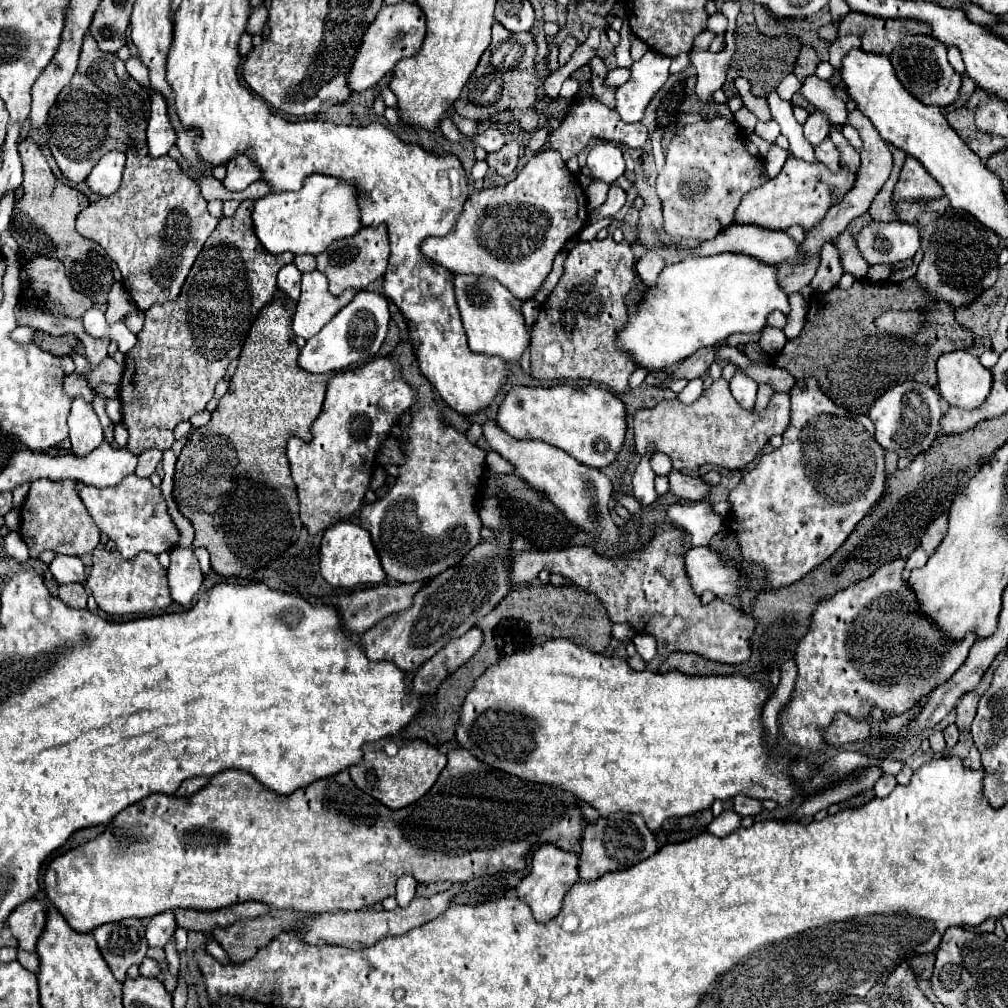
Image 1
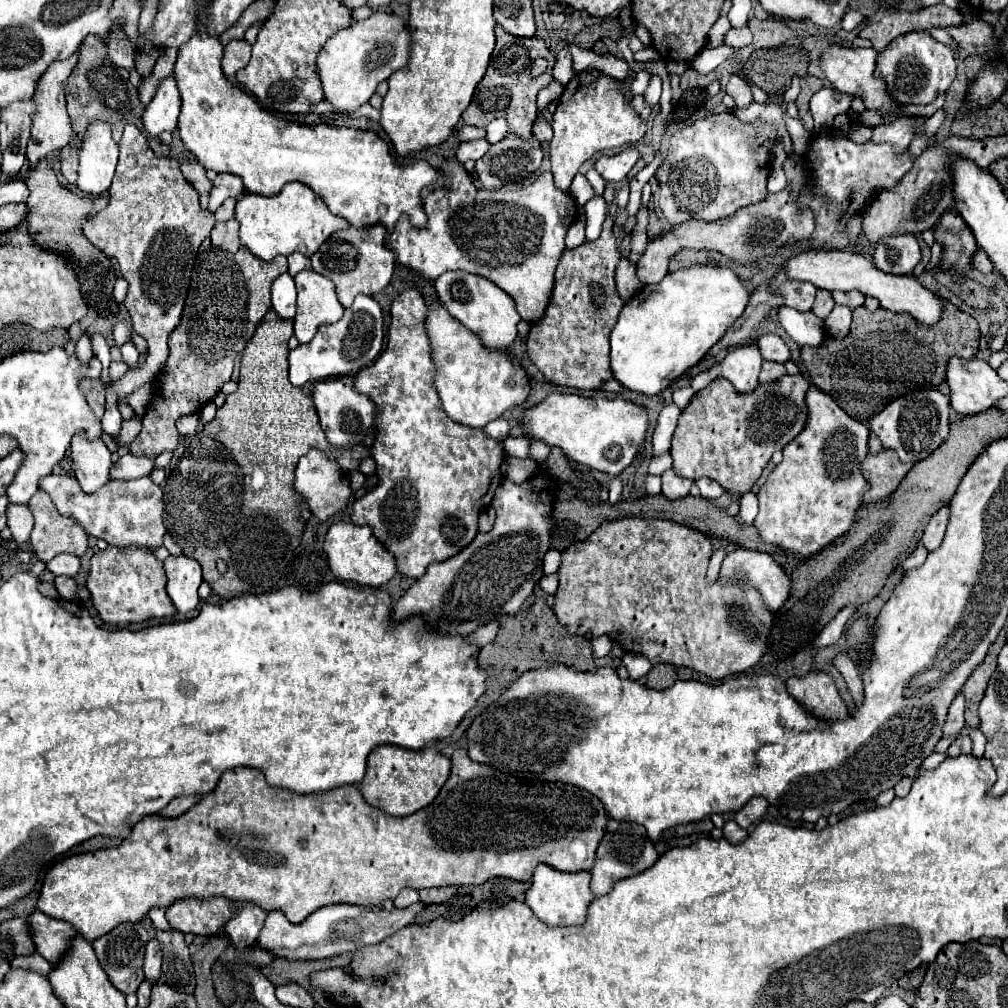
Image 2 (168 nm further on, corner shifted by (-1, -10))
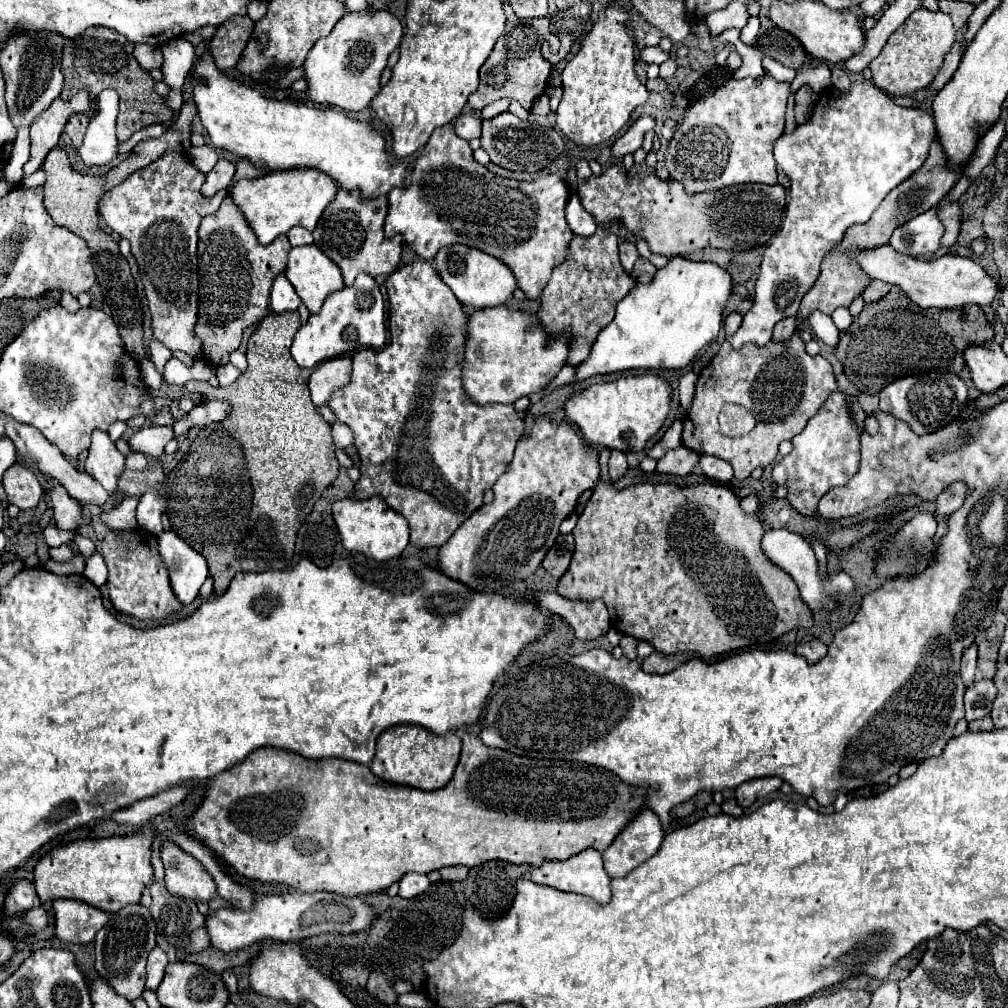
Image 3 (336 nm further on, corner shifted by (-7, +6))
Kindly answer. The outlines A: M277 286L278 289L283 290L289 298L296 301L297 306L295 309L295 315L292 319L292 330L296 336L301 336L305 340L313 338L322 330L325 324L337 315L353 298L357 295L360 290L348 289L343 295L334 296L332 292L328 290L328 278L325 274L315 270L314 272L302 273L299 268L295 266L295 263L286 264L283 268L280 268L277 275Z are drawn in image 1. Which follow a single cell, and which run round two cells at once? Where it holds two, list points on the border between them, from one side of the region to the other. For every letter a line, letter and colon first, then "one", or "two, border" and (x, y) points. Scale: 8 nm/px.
A: two, border (302, 273), (300, 294), (297, 301)

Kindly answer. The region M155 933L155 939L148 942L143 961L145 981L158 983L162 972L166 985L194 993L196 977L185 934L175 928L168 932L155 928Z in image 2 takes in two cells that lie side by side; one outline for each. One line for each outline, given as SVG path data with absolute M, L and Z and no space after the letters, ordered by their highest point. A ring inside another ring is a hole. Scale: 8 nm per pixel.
M155 928L155 933L162 952L165 984L181 992L194 993L196 977L185 934L175 928L168 932Z
M150 939L148 942L145 958L143 961L143 972L145 981L156 984L161 976L162 952L158 940Z

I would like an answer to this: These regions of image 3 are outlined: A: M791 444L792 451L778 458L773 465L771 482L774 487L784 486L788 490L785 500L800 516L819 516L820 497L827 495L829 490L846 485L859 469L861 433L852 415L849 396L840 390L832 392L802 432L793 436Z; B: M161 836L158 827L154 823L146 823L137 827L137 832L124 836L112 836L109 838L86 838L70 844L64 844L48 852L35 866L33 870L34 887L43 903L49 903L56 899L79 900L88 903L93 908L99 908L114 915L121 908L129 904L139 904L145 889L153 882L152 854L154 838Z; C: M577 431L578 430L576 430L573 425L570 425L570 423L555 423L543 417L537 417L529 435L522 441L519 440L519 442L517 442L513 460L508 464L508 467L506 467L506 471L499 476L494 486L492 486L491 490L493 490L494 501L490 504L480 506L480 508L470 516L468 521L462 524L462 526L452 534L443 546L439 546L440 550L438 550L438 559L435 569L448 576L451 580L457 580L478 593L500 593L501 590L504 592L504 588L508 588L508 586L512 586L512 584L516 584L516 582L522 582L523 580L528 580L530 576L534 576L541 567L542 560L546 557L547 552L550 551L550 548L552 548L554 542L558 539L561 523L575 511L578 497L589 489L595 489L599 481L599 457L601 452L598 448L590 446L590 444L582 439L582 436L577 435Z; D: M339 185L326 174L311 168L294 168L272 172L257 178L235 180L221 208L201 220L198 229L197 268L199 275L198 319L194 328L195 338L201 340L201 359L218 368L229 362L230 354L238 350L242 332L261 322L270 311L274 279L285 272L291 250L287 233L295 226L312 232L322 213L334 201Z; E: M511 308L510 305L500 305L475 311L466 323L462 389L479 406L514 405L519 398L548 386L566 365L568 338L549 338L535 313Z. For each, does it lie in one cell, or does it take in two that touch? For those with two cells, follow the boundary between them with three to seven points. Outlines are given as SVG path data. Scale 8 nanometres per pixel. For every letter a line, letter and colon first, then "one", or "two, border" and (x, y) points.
A: one
B: one
C: one
D: two, border (230, 192), (255, 237), (262, 243), (267, 244), (278, 235), (286, 235)
E: one

